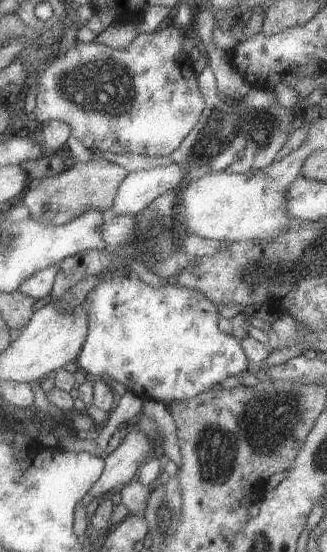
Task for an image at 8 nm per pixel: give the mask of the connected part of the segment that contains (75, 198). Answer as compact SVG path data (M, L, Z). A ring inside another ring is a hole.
M93 158L87 162L74 162L67 170L39 180L36 188L27 188L20 203L28 209L28 216L34 222L62 225L84 214L86 210L100 210L109 215L110 204L116 195L118 184L128 174L128 168L118 166L108 160Z

